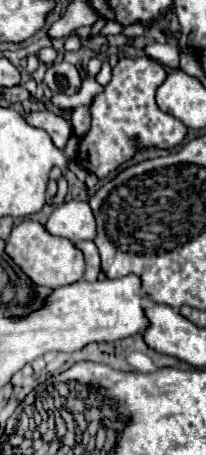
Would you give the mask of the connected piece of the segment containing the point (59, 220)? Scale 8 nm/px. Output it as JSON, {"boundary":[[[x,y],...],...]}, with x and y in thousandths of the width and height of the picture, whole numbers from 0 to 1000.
{"boundary":[[[320,442],[252,464],[223,486],[223,508],[282,521],[320,521],[350,534],[466,521],[466,490],[427,446]]]}

